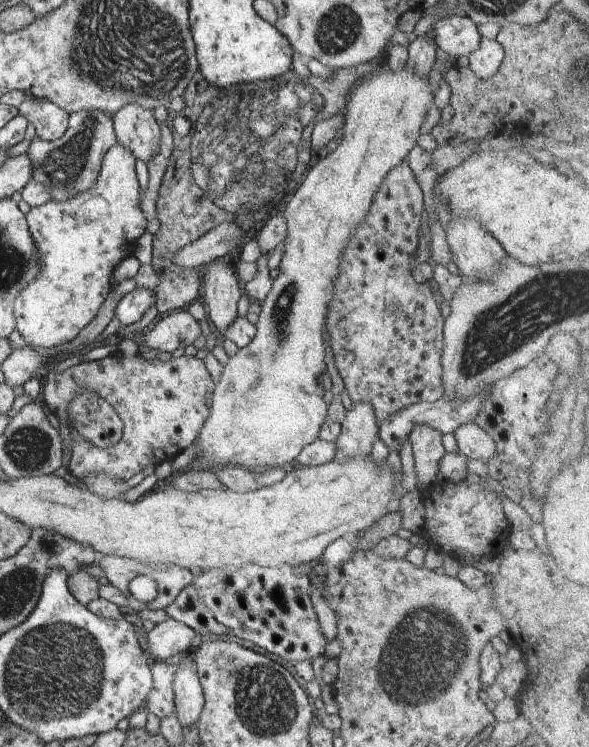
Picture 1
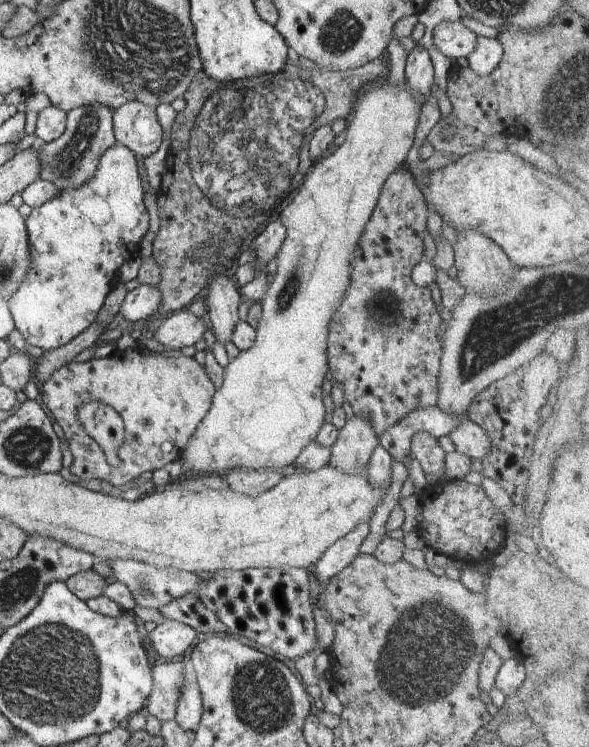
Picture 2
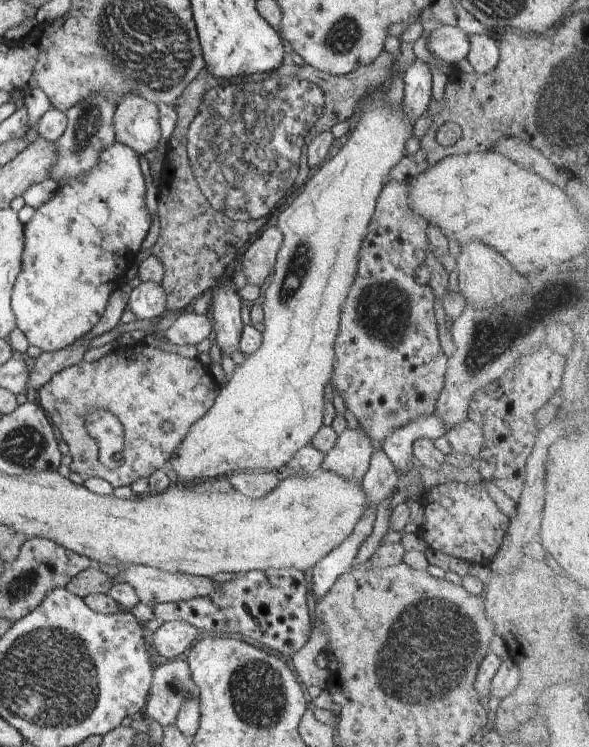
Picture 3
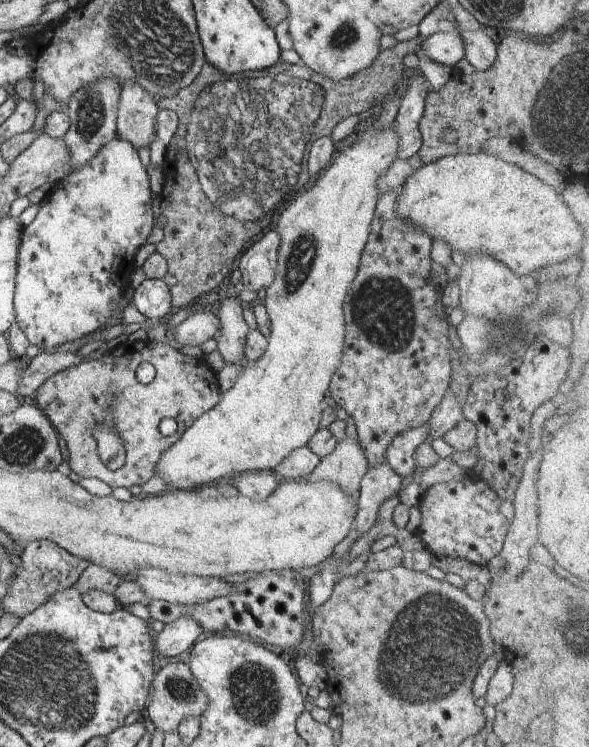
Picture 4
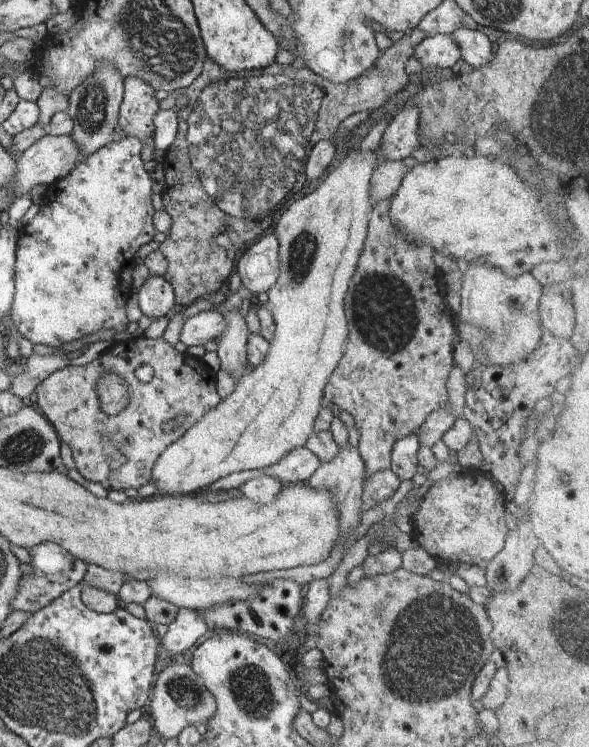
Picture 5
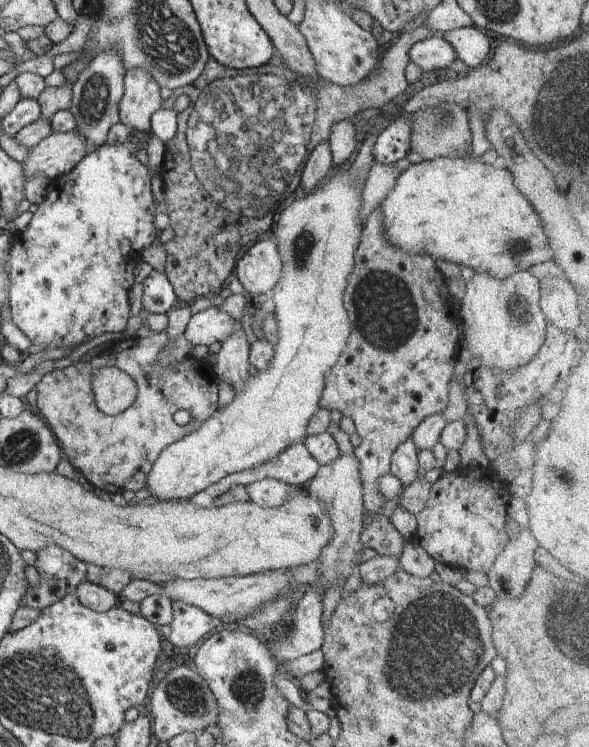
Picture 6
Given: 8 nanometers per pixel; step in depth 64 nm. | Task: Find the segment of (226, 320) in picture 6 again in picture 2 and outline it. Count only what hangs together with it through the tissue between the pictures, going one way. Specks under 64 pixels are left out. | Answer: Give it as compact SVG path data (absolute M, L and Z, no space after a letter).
M183 309L166 316L166 321L158 328L158 331L149 332L166 346L173 349L182 349L184 346L192 346L202 338L209 328L202 317L194 315L188 309Z

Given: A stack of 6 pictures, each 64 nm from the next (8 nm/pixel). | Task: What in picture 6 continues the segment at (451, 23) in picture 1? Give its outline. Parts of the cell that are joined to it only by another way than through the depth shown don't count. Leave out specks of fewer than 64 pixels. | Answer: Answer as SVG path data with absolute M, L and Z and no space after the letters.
M441 34L417 42L409 50L409 60L424 72L448 68L457 54Z

